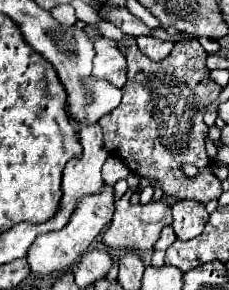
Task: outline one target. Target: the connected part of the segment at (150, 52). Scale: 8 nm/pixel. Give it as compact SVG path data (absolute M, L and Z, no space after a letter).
M137 37L137 45L139 45L139 51L143 51L143 55L157 61L157 59L167 57L175 43L173 41L161 41L155 37Z

